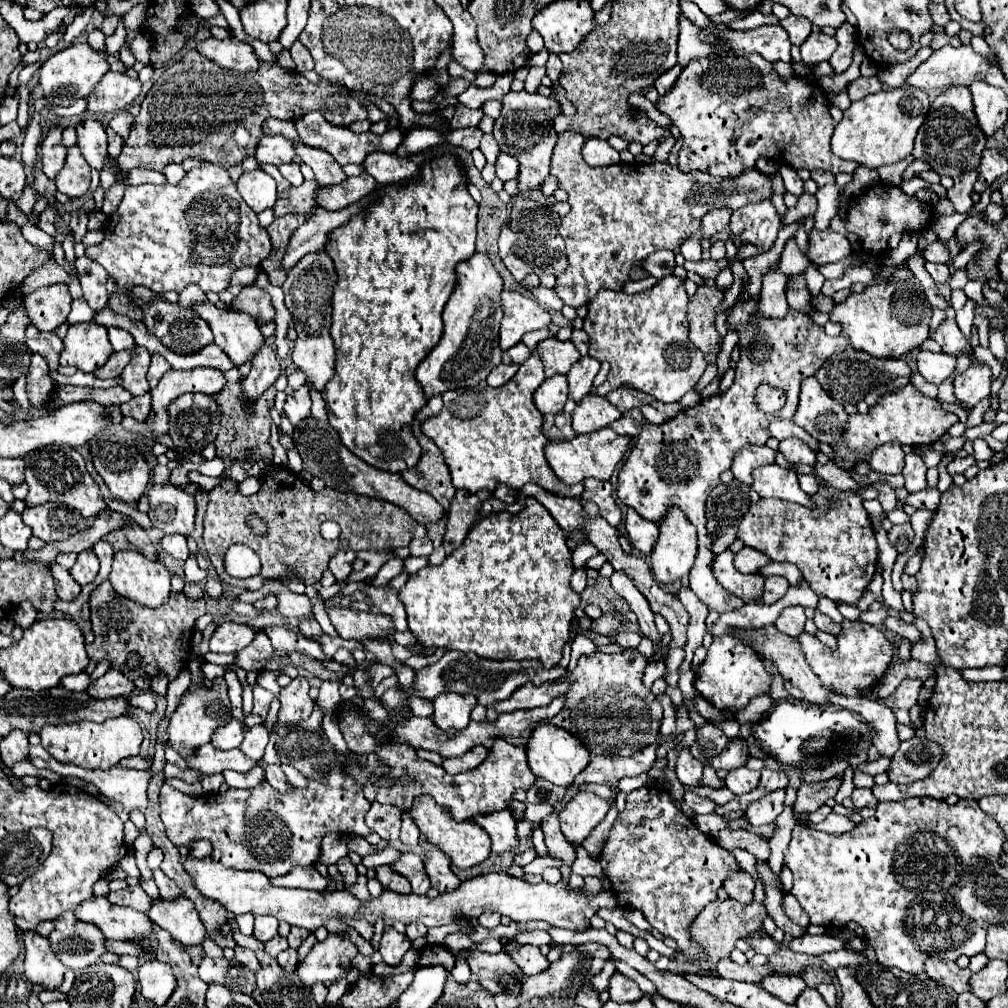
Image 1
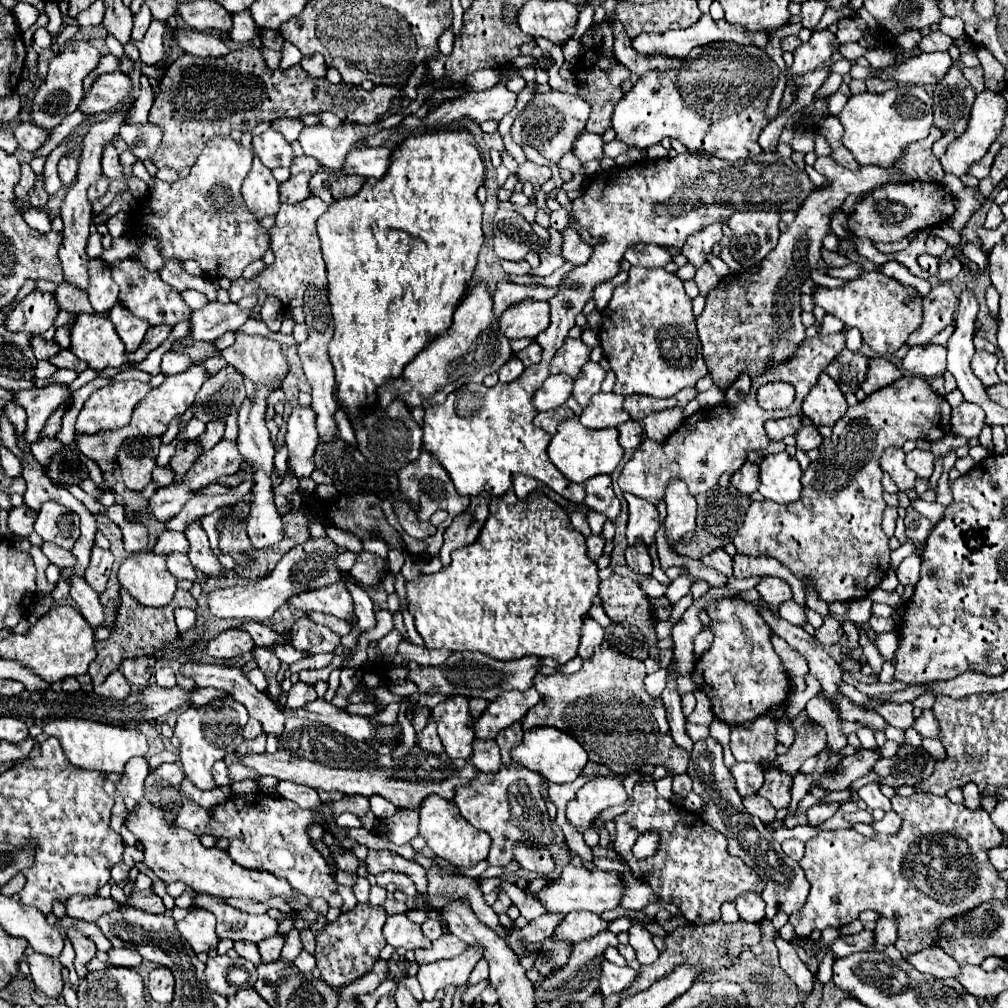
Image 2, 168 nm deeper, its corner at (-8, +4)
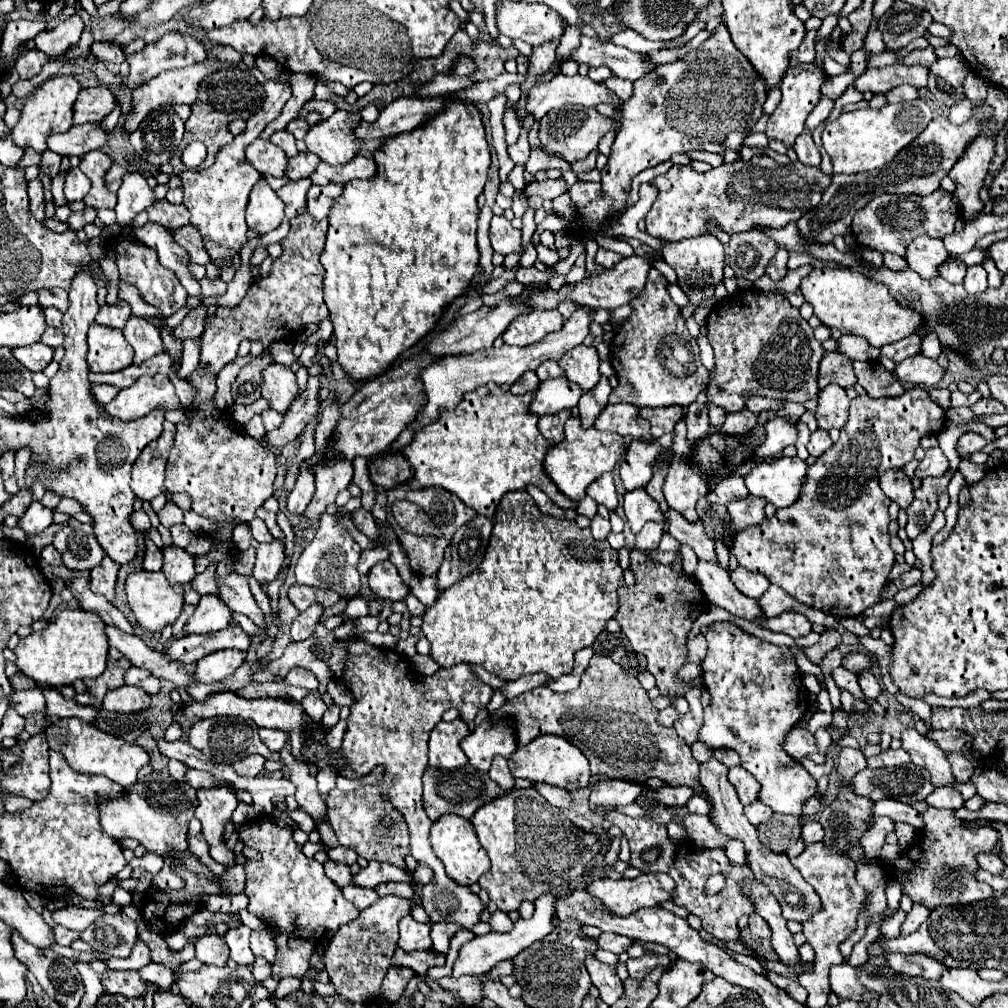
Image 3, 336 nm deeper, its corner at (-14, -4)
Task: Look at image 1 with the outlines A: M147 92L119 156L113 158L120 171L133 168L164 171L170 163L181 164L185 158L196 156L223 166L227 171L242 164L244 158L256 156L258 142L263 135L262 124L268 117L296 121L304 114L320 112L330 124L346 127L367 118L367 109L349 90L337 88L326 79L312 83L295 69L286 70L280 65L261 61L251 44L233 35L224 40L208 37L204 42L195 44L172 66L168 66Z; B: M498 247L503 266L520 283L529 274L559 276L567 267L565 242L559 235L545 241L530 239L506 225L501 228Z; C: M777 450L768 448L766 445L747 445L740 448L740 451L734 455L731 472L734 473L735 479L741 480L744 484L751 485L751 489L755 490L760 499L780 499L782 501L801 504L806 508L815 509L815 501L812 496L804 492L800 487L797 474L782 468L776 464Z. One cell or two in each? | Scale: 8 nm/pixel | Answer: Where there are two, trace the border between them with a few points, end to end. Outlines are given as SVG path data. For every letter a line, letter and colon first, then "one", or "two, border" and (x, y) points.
A: two, border (195, 47), (222, 67), (238, 72), (258, 69), (261, 61)
B: one
C: two, border (775, 463), (756, 467), (751, 472), (751, 484)

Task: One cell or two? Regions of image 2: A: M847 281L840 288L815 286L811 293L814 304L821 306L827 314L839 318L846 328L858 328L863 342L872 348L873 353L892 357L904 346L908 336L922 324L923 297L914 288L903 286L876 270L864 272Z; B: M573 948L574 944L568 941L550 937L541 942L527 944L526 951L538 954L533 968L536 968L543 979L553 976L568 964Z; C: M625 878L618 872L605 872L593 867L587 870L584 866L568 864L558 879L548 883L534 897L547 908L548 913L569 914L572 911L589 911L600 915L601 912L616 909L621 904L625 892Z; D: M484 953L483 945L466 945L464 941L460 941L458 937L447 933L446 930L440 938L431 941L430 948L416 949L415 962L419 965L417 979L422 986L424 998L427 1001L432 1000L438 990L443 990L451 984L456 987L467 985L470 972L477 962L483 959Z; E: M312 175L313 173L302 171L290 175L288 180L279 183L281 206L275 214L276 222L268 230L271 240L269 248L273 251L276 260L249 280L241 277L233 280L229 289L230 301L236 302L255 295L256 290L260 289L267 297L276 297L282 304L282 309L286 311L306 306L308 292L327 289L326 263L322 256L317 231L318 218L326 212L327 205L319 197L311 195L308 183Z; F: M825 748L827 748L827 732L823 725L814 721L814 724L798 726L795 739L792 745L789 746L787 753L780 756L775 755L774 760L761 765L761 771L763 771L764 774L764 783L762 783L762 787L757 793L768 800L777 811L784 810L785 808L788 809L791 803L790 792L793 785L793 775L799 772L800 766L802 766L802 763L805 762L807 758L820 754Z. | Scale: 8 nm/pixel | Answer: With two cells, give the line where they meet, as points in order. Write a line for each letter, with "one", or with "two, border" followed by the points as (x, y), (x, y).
A: one
B: one
C: one
D: two, border (468, 947), (450, 957), (440, 958), (430, 963), (419, 965)
E: two, border (311, 195), (297, 203), (281, 203)
F: two, border (770, 762), (781, 769), (792, 775)

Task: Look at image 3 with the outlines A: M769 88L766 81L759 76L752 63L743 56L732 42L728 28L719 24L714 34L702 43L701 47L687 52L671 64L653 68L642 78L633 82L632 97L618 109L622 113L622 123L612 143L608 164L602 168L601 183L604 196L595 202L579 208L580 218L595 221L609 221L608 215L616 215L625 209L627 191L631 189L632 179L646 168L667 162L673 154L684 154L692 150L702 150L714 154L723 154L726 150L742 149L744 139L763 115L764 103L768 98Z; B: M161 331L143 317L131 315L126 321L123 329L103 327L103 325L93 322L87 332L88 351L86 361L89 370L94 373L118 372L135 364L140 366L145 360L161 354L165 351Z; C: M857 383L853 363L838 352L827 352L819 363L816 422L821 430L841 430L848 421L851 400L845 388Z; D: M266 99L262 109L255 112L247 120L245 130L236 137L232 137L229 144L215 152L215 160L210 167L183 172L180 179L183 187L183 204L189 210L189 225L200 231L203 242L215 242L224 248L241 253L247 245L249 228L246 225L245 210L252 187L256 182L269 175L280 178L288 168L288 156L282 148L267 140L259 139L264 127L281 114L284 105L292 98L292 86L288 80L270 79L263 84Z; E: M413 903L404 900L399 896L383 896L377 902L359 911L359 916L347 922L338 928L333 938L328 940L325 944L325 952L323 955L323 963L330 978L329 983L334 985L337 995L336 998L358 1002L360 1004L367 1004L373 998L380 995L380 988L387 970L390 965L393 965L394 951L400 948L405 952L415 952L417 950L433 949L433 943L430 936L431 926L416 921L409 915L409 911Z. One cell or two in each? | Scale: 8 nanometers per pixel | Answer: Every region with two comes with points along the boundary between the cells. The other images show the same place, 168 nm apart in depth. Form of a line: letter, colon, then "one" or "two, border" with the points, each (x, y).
A: one
B: two, border (121, 329), (125, 341), (132, 348), (133, 363)
C: two, border (844, 388), (832, 382), (819, 389)
D: two, border (258, 139), (256, 138), (245, 149), (245, 157), (262, 175)
E: two, border (408, 915), (398, 923), (397, 946)

